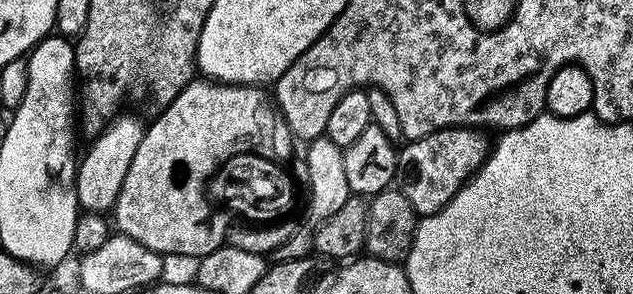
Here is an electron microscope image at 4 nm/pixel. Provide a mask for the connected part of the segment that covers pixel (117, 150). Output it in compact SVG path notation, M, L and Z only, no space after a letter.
M116 116L107 128L94 138L95 142L88 147L84 157L82 154L78 162L75 170L75 194L80 210L103 215L115 208L115 200L125 183L129 163L133 163L133 155L137 155L137 147L141 143L145 128L144 122L139 122L137 118L123 116Z

